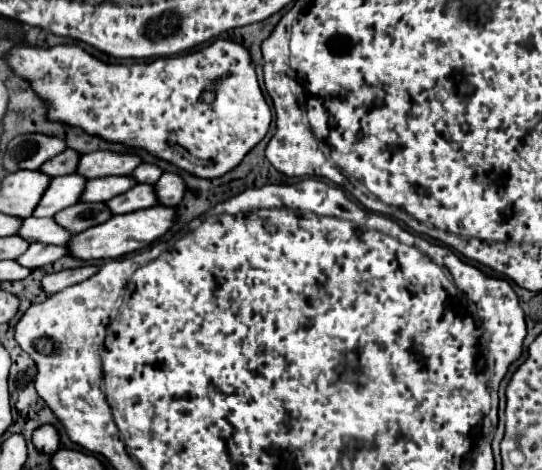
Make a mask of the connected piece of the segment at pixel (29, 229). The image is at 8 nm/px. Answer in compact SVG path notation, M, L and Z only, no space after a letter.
M28 217L28 219L24 219L24 225L20 227L18 235L30 243L38 241L38 243L46 243L46 245L68 245L74 235L72 235L72 231L68 233L62 229L64 227L60 227L52 217L48 217L48 219Z

